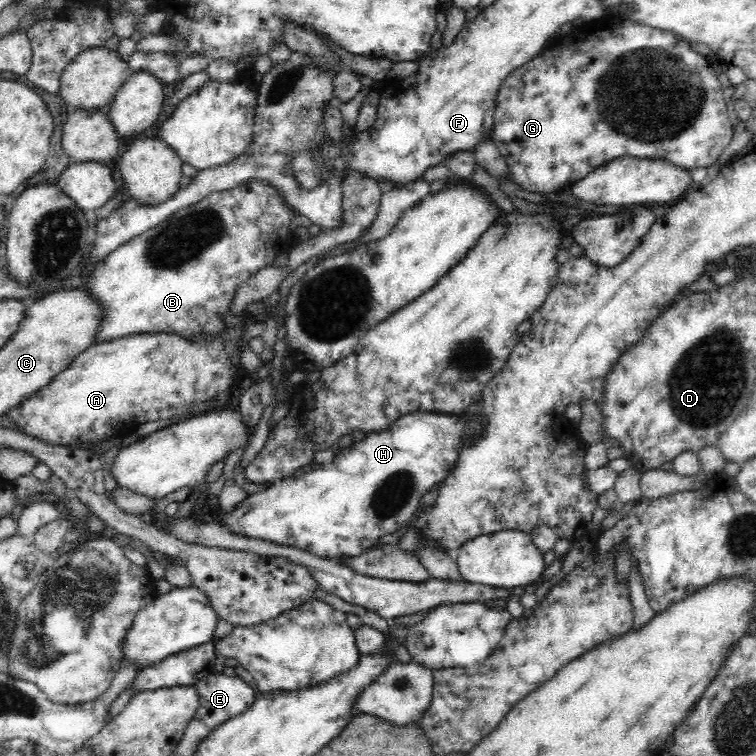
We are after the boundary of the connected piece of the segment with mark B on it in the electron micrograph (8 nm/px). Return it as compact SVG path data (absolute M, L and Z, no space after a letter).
M250 179L240 184L240 186L235 186L232 190L213 192L200 202L176 211L174 215L162 224L155 226L154 229L148 230L146 234L136 235L135 238L120 246L118 250L114 250L107 255L107 258L95 267L91 274L85 278L85 281L79 284L87 291L87 296L94 297L103 306L103 318L100 319L99 329L95 332L96 342L114 341L116 338L129 337L132 334L167 333L191 341L202 341L204 345L208 345L209 341L217 337L221 330L225 328L225 323L220 319L220 314L230 313L229 304L233 301L234 290L242 282L256 275L261 269L274 265L280 253L288 253L300 241L300 238L293 234L291 229L292 220L296 215L296 212L286 204L286 200L278 189L268 185L263 180Z

